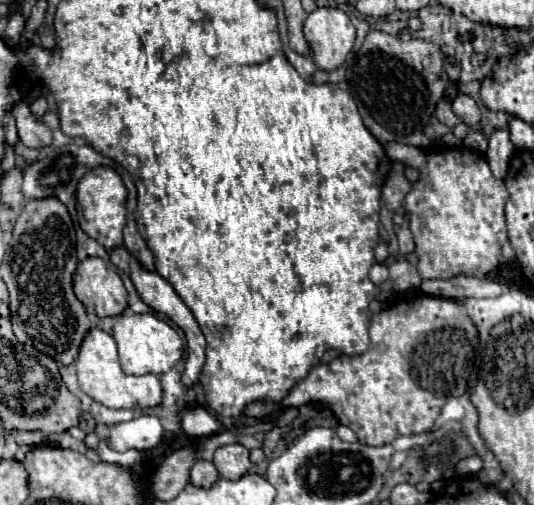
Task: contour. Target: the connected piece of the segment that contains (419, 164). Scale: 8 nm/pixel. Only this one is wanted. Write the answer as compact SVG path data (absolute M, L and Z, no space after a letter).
M392 143L384 147L392 161L402 161L408 167L420 171L420 179L412 185L404 199L404 209L410 213L410 229L416 243L418 273L422 279L448 279L458 273L472 277L486 277L500 263L500 251L506 237L506 217L504 205L508 201L508 189L504 181L496 179L486 163L486 159L472 151L420 151L410 145Z

